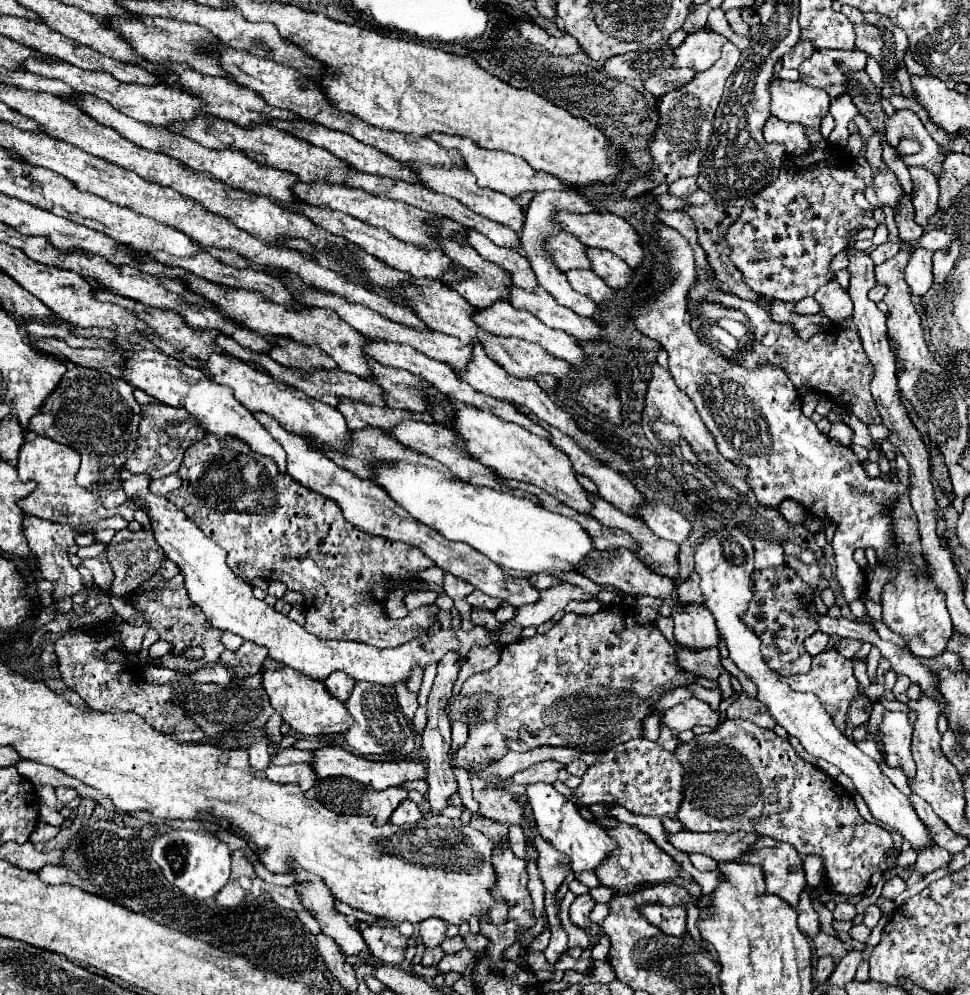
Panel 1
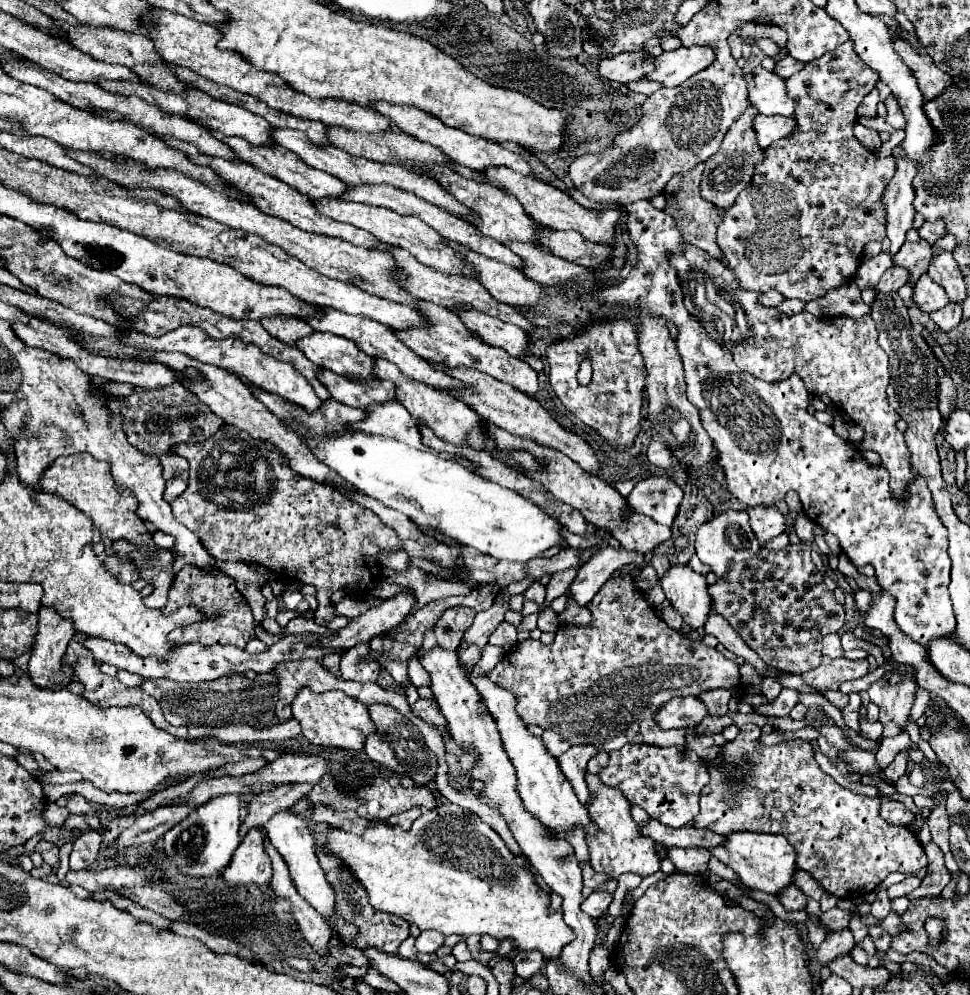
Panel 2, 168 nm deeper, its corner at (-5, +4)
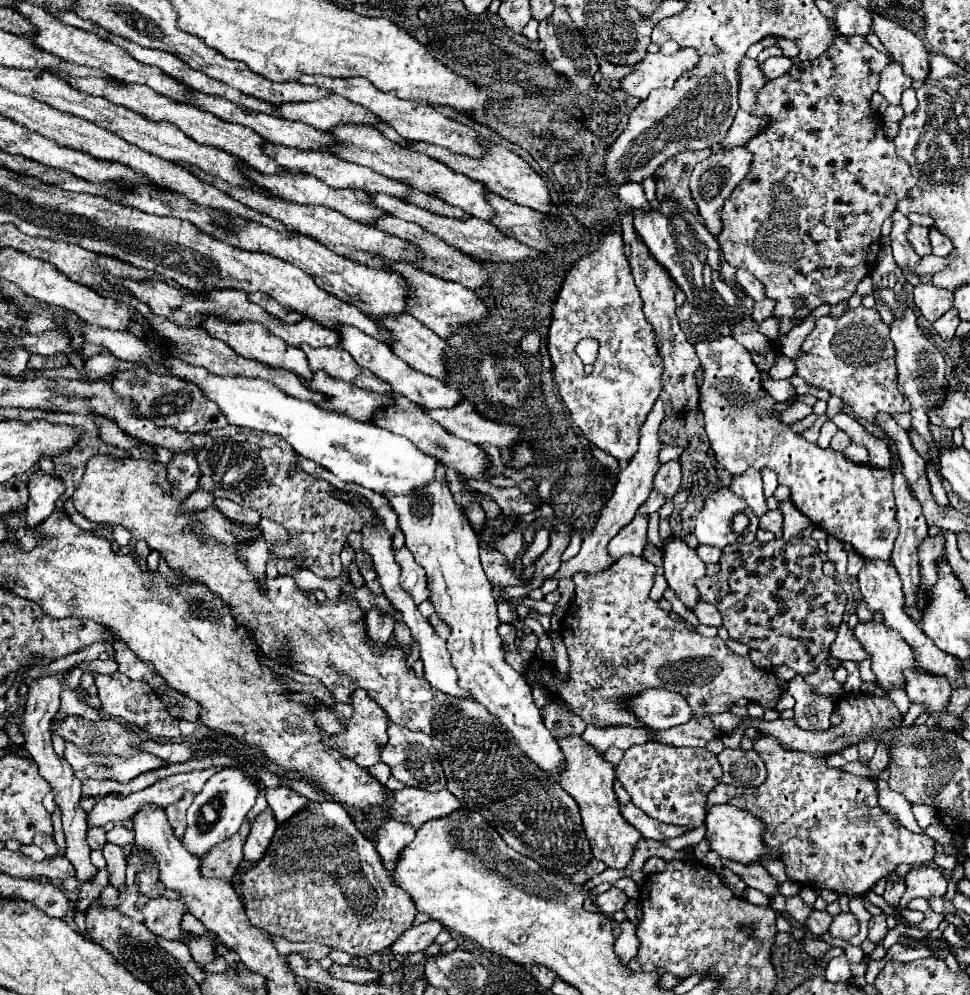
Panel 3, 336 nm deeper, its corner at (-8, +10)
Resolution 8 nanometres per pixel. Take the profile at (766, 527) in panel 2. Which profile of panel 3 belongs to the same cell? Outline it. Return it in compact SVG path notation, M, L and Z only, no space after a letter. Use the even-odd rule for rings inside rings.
M747 471L743 473L743 477L733 477L733 485L731 485L733 493L739 495L757 517L765 515L769 511L767 507L767 499L763 495L763 481L761 481L761 473L755 471Z

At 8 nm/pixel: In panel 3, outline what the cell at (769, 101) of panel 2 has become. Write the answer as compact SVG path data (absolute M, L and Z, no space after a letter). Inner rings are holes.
M743 59L741 69L741 81L739 81L739 107L747 113L751 113L753 109L757 109L757 93L763 89L763 85L767 83L765 73L759 65L757 59Z

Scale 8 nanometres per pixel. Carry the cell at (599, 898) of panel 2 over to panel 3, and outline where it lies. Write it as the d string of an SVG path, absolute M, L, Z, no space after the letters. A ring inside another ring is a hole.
M617 887L607 889L605 893L597 895L597 899L595 899L595 905L597 905L599 913L605 913L605 915L611 915L611 913L623 909L625 903L627 903L627 895Z

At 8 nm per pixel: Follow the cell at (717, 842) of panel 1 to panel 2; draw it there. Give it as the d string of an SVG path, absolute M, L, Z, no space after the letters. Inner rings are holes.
M648 819L648 821L640 823L638 829L642 835L646 835L666 847L704 847L704 849L710 849L710 847L724 843L724 837L716 835L712 831L704 831L704 829L688 827L688 825L680 827L680 829L672 829L672 827L658 823L656 819Z

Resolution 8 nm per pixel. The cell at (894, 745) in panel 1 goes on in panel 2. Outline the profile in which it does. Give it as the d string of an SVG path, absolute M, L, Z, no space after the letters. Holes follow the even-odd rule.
M888 657L886 663L894 665L892 671L886 671L878 681L874 681L866 693L872 703L880 707L880 721L896 721L898 725L908 723L908 715L916 697L916 681L908 671L902 671L900 681L896 685L890 683L890 673L898 673L898 663Z

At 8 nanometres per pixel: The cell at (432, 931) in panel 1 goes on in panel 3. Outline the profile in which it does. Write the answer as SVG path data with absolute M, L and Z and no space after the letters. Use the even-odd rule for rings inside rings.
M427 921L417 927L411 927L407 933L403 933L403 937L399 937L399 941L395 941L395 945L391 945L391 953L405 955L405 953L423 951L435 941L435 937L441 931L443 931L443 925L439 921Z

